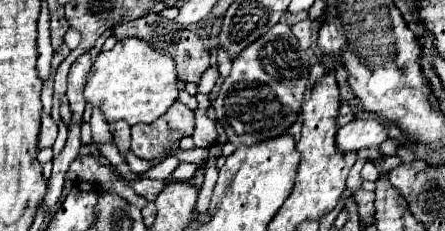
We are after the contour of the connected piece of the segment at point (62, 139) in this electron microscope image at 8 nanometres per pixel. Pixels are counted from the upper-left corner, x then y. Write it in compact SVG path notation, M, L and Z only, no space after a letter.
M62 119L58 124L58 129L58 136L54 143L54 147L52 147L52 151L54 151L54 157L58 157L58 153L60 153L62 149L64 149L64 146L68 138L68 128Z

